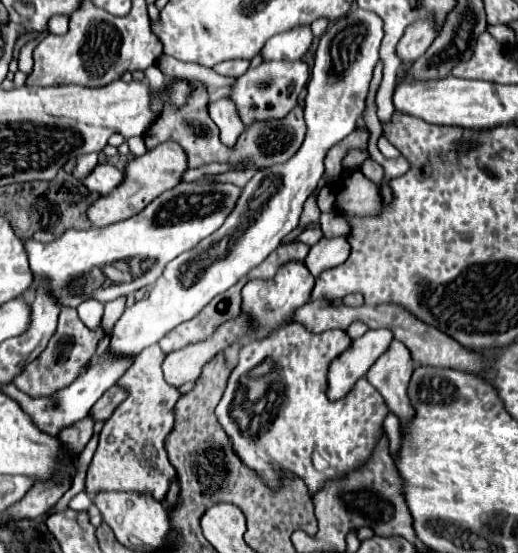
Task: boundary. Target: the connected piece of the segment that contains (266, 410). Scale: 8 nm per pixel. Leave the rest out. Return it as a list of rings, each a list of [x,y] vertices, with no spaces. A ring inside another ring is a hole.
[[[290,323],[274,331],[270,337],[254,339],[240,347],[240,361],[228,379],[224,397],[216,407],[216,417],[220,425],[226,429],[228,437],[232,439],[238,457],[250,469],[258,471],[272,489],[280,487],[280,473],[284,469],[302,477],[310,493],[316,493],[328,479],[342,477],[350,469],[358,469],[370,457],[382,433],[382,421],[388,415],[388,407],[382,395],[366,381],[366,377],[362,377],[354,387],[354,393],[346,395],[340,401],[326,399],[328,365],[348,347],[350,341],[352,339],[346,335],[346,331],[340,329],[330,329],[316,335],[306,331],[302,325]],[[314,451],[318,451],[328,461],[326,473],[318,473],[314,469],[312,465]]]

